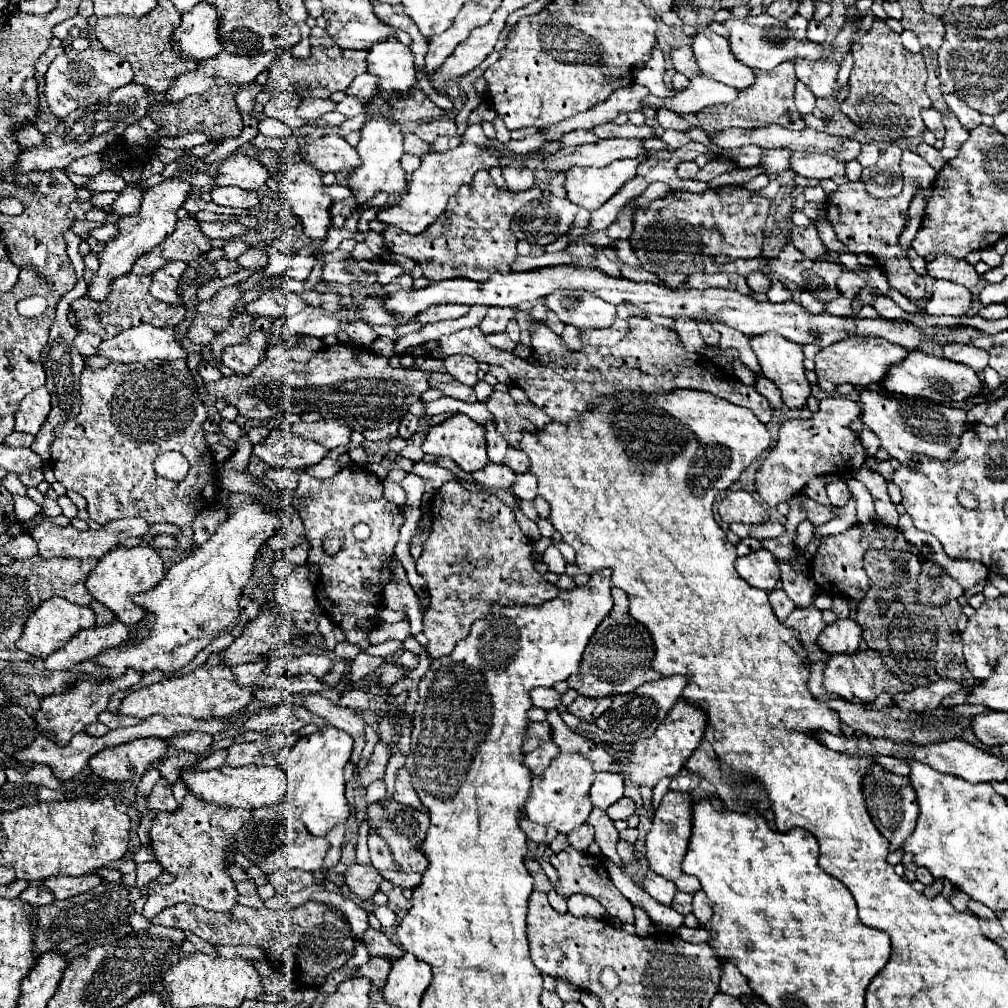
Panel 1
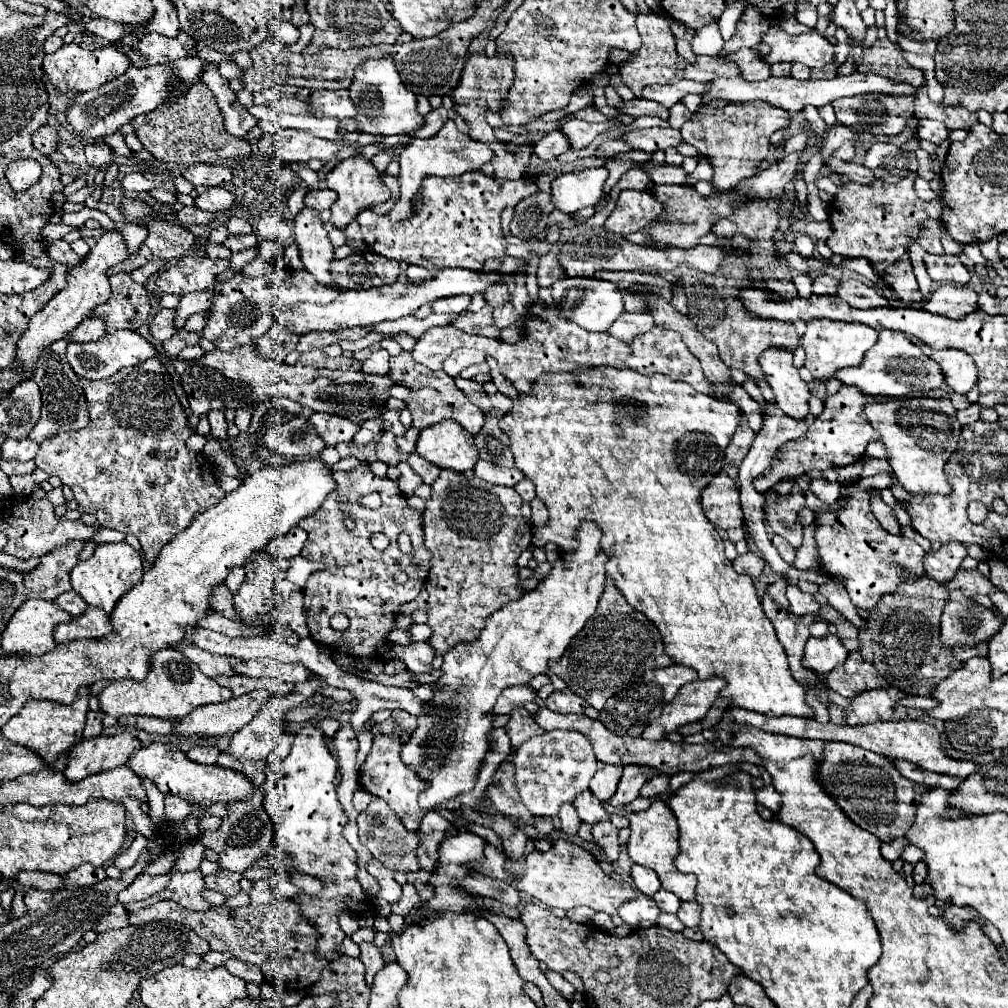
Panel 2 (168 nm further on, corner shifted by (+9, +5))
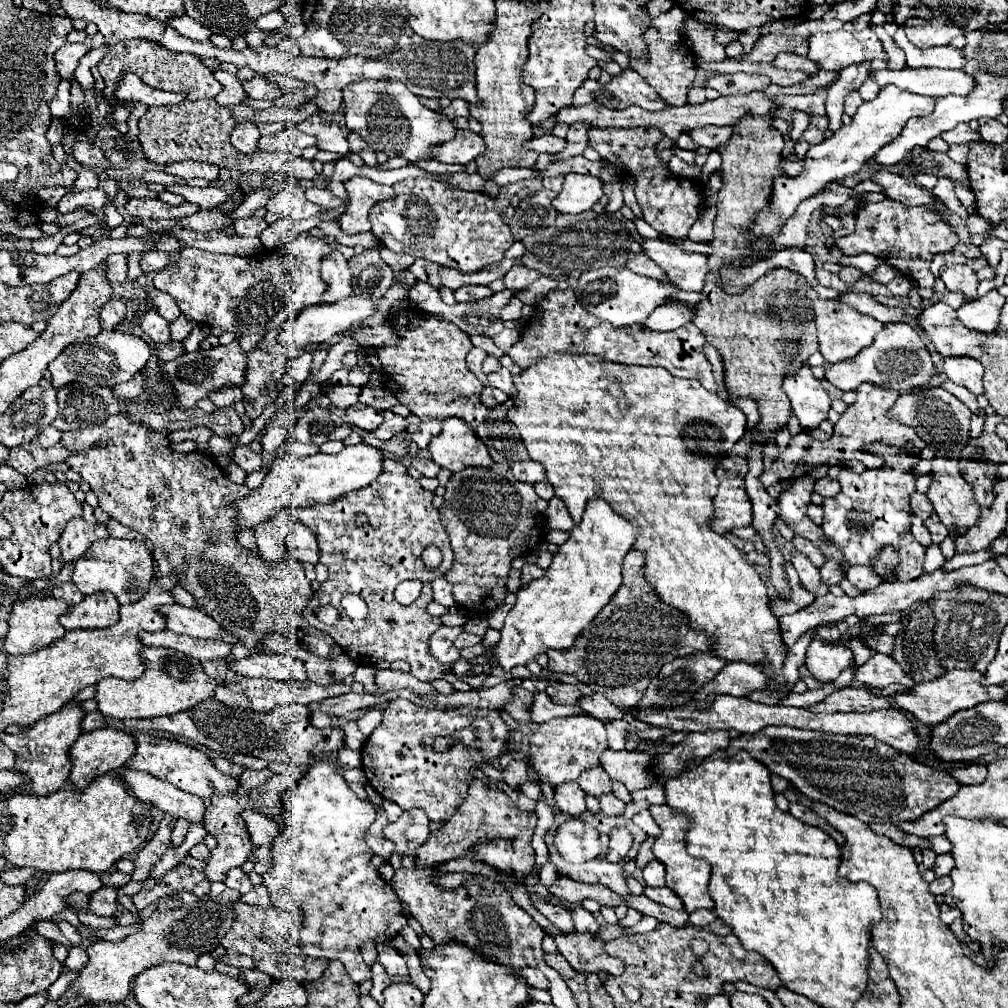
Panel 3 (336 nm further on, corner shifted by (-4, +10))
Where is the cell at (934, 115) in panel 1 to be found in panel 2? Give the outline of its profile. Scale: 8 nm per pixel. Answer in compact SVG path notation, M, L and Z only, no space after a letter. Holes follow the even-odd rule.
M932 119L920 121L920 127L918 127L918 139L920 141L930 141L934 145L940 145L946 137L948 137L948 129L944 123L932 121Z

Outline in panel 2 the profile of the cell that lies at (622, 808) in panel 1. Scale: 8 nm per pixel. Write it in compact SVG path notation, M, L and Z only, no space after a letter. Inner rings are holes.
M626 765L624 767L624 775L620 779L620 785L618 785L618 791L610 799L610 803L616 805L616 807L622 807L622 805L632 803L638 797L642 785L646 781L650 781L654 775L656 775L656 771L646 769L642 765Z

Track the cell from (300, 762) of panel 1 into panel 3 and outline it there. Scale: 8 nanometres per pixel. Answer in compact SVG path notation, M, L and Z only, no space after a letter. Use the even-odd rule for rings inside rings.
M329 756L309 764L303 778L295 784L295 788L291 788L291 794L285 794L282 803L287 813L281 814L284 828L273 840L273 868L269 874L263 874L263 882L271 892L271 902L277 908L299 906L303 910L305 928L301 930L297 942L305 950L311 950L305 952L305 956L327 960L337 958L345 964L349 976L361 984L363 980L371 978L371 970L361 956L361 944L367 940L375 944L387 942L407 924L405 916L401 914L401 900L395 896L393 888L377 874L377 870L371 868L373 852L365 844L365 832L375 820L373 804L355 796Z

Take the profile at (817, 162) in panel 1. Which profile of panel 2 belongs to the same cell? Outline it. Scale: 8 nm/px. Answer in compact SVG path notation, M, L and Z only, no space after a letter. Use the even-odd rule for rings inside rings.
M828 161L826 163L832 171L836 173L846 173L850 181L860 183L860 185L872 185L874 181L874 173L870 169L866 169L860 163L844 163L844 161Z

